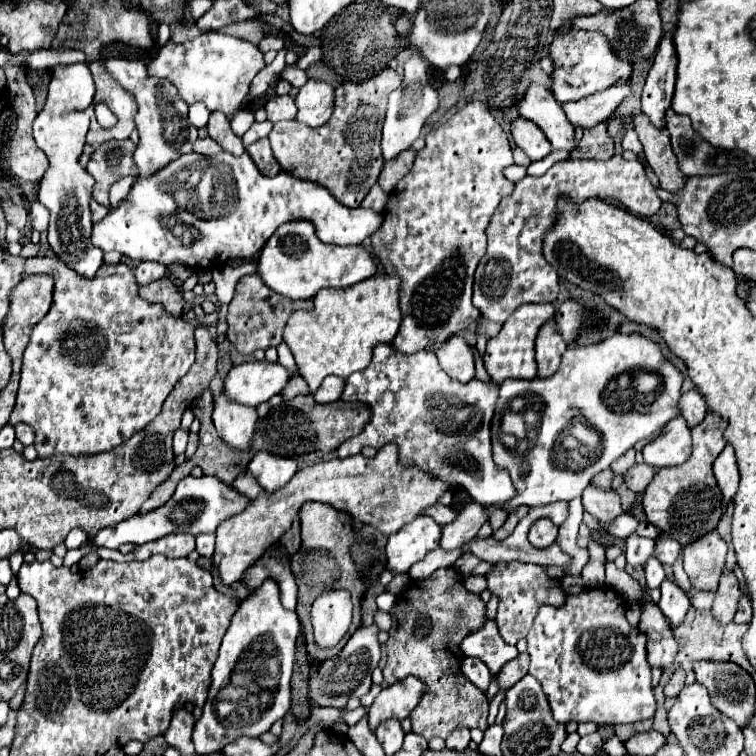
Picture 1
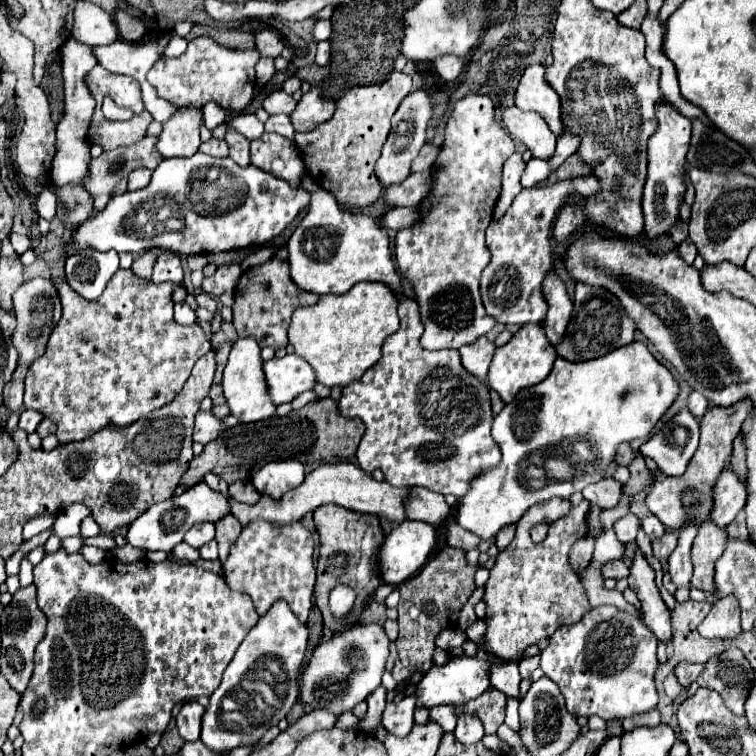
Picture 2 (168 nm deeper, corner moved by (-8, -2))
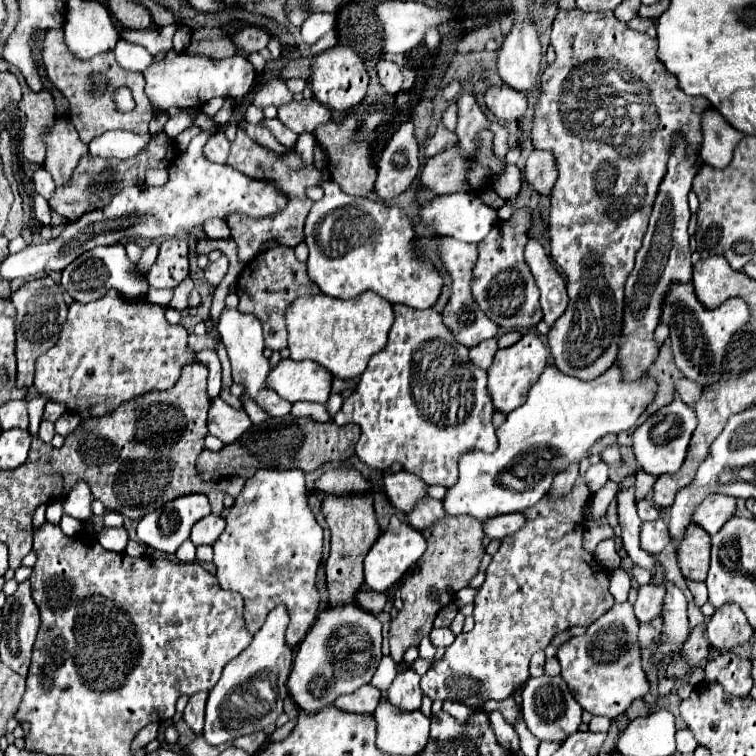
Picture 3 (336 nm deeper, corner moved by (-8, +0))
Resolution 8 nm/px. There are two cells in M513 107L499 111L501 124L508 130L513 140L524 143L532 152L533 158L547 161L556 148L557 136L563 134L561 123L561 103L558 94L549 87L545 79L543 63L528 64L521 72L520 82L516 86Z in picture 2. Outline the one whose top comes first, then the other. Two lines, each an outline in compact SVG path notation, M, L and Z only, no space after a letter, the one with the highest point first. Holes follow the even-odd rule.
M543 63L528 64L521 72L520 82L514 94L514 103L522 111L540 115L554 135L563 134L560 99L545 79Z
M516 104L499 111L501 124L513 140L524 143L533 158L547 161L556 148L557 136L535 112L522 111Z

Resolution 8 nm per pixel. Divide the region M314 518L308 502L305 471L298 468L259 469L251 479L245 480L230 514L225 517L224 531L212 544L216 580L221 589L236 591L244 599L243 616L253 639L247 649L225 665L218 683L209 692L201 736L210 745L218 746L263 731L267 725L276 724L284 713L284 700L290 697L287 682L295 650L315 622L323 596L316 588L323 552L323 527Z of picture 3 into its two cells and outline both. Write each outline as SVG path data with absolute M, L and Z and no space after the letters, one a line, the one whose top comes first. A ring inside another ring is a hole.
M298 468L292 469L259 469L251 479L245 480L243 489L235 498L235 503L231 506L230 514L225 517L225 529L218 537L217 541L212 544L213 547L213 563L216 565L217 573L215 574L216 580L221 589L227 589L240 593L244 599L244 619L247 625L249 634L255 634L260 627L265 623L268 613L272 612L278 604L285 605L289 614L289 624L286 631L286 644L292 648L297 648L300 642L307 636L309 629L319 614L319 603L322 598L322 593L319 593L316 588L317 572L321 566L320 560L322 559L322 542L323 542L323 527L314 519L313 511L310 509L308 502L308 490L305 482L305 471Z
M278 604L253 634L250 646L225 665L218 683L209 692L205 706L201 736L210 745L218 746L240 736L263 731L267 725L276 724L284 713L284 700L290 697L287 682L296 650L286 644L288 624L288 610L285 605Z

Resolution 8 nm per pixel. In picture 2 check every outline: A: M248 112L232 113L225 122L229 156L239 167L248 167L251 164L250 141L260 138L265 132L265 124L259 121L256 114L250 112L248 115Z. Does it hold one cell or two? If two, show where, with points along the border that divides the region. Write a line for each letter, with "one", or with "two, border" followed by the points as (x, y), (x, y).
A: two, border (227, 128), (232, 128), (250, 140)

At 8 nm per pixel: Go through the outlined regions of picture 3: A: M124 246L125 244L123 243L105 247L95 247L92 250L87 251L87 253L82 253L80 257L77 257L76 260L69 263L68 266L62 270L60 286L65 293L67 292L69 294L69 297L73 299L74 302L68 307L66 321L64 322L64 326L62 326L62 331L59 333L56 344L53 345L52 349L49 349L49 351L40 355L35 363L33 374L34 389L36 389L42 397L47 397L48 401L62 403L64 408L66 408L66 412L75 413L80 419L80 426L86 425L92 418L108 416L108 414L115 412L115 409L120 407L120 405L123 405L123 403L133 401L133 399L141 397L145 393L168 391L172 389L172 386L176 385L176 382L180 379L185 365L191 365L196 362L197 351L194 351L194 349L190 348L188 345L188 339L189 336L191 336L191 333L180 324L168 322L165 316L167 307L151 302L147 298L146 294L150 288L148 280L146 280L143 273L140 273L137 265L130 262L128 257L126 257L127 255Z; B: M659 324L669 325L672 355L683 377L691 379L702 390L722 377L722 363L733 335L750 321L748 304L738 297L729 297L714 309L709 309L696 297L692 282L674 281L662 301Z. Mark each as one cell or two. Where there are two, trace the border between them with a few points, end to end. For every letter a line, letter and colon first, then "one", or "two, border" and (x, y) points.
A: two, border (145, 296), (123, 298), (110, 288), (95, 300), (85, 303), (74, 301)
B: one

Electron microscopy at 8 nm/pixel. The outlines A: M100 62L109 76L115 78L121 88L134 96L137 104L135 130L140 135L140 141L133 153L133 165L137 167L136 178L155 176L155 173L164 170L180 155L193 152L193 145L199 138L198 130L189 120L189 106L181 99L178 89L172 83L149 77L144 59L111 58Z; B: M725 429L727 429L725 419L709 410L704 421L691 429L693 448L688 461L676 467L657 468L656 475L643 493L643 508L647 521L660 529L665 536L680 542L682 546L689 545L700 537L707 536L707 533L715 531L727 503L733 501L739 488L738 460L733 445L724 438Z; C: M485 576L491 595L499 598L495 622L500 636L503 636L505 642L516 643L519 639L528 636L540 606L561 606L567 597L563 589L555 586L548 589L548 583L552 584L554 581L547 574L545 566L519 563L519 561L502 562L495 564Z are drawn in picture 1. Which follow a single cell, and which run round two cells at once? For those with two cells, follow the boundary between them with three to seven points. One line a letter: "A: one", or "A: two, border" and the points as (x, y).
A: one
B: two, border (729, 444), (712, 463), (715, 481), (726, 503)
C: one

